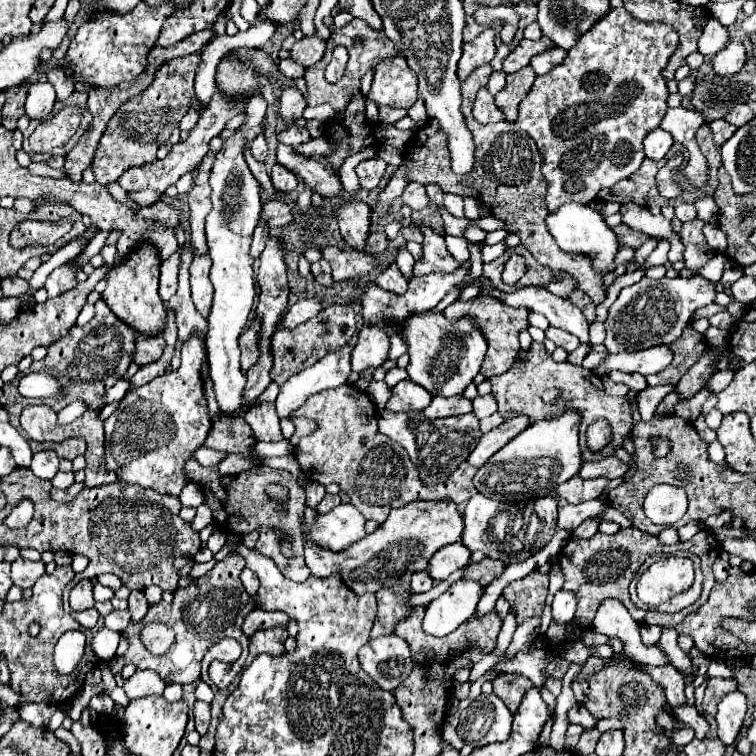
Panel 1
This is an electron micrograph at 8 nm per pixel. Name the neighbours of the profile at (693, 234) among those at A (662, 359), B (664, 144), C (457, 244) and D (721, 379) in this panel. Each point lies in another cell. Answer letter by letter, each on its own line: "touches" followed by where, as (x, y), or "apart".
A: apart
B: apart
C: apart
D: apart

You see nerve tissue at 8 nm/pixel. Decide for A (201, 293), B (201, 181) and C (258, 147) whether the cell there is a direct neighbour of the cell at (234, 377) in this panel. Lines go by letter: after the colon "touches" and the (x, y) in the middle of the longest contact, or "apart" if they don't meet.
A: touches (211, 283)
B: touches (210, 197)
C: touches (254, 137)

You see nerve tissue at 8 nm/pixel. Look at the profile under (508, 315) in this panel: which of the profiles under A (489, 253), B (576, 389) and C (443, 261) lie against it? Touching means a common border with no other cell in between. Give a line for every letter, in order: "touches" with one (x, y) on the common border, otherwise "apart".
A: apart
B: touches (506, 371)
C: apart

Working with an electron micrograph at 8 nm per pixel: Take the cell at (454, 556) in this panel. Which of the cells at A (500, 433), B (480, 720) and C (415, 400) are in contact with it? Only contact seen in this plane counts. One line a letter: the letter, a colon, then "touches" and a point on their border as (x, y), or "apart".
A: apart
B: apart
C: apart

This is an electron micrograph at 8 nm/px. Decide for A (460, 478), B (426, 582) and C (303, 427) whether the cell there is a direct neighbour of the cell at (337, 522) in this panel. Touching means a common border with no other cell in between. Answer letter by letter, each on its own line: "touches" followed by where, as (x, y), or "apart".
A: touches (359, 511)
B: apart
C: apart

